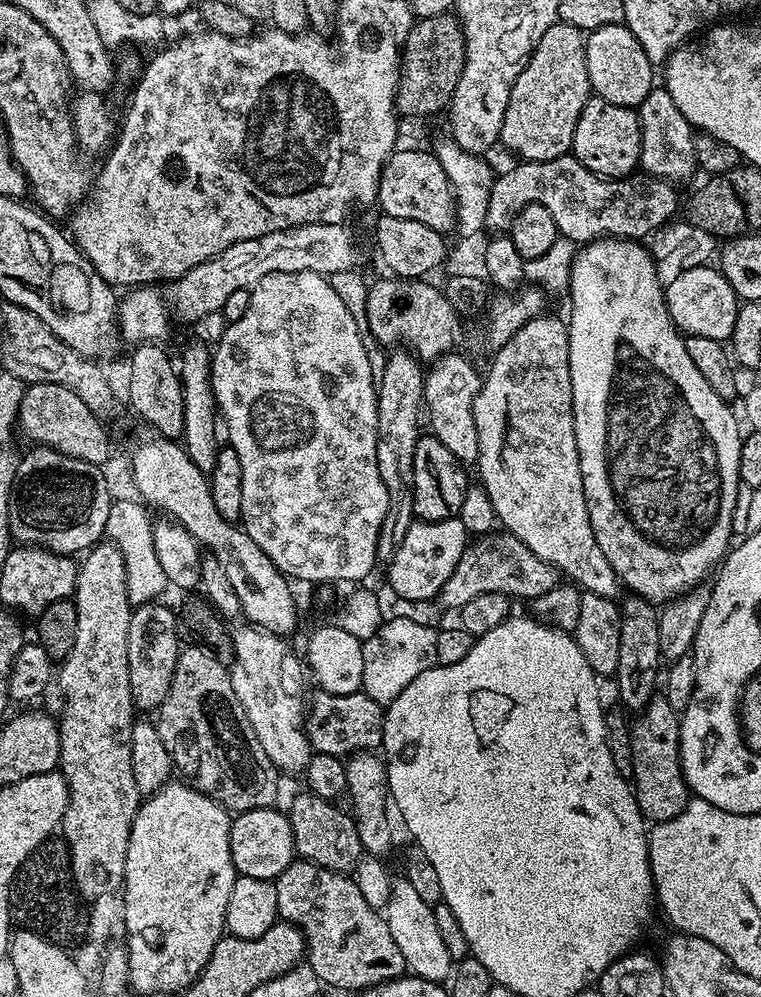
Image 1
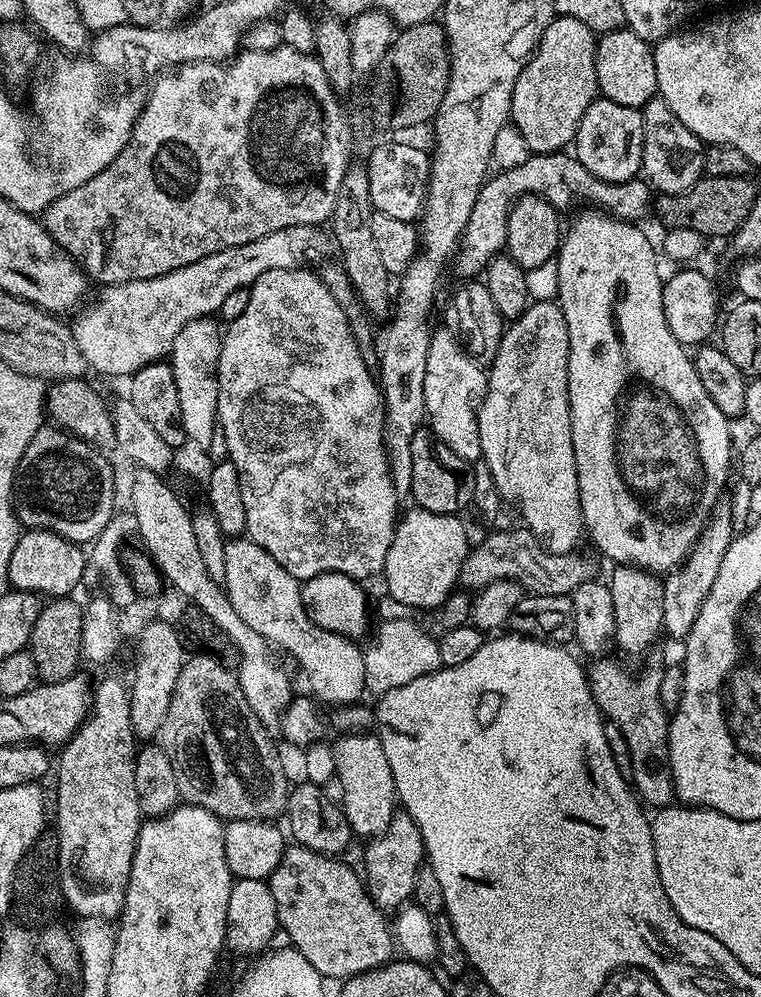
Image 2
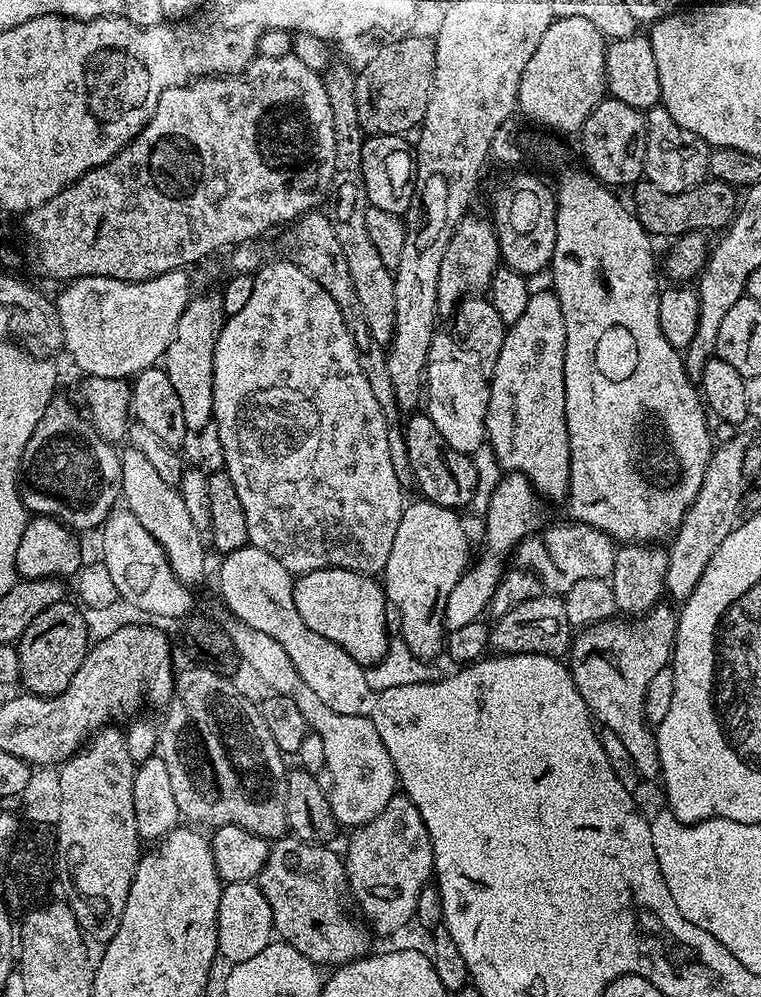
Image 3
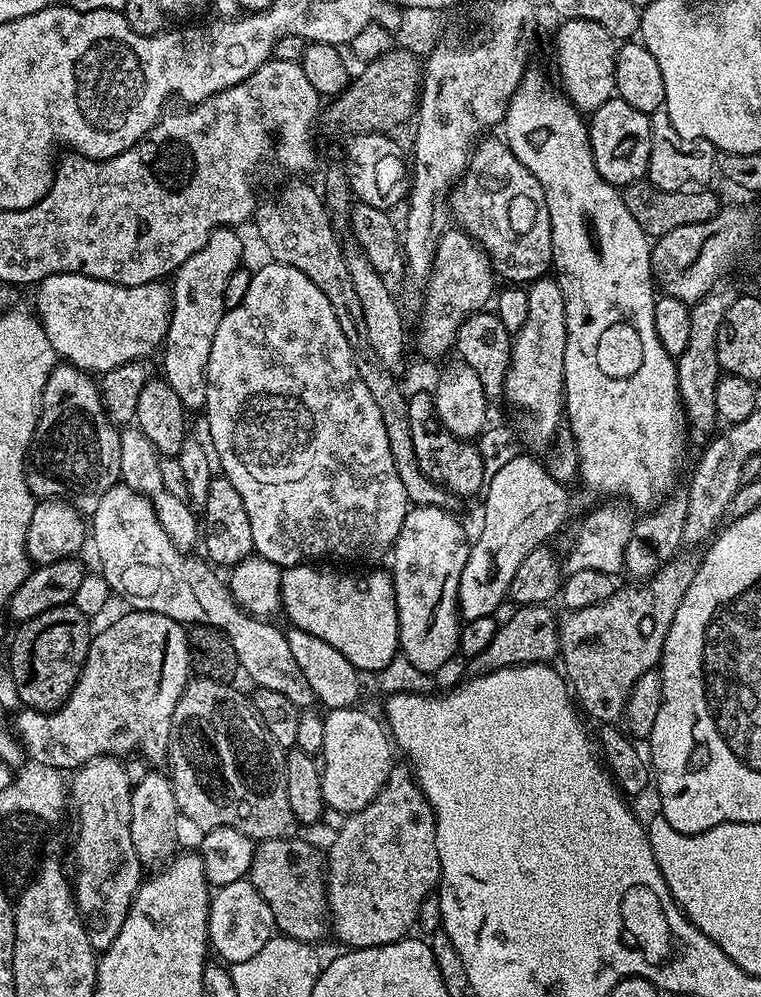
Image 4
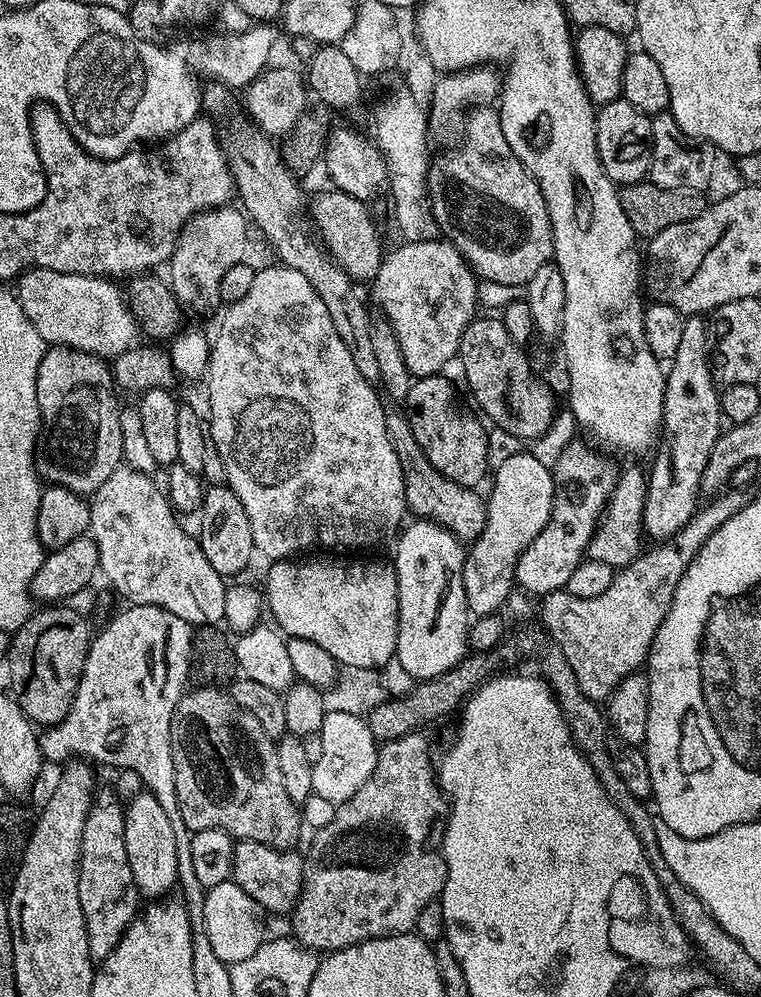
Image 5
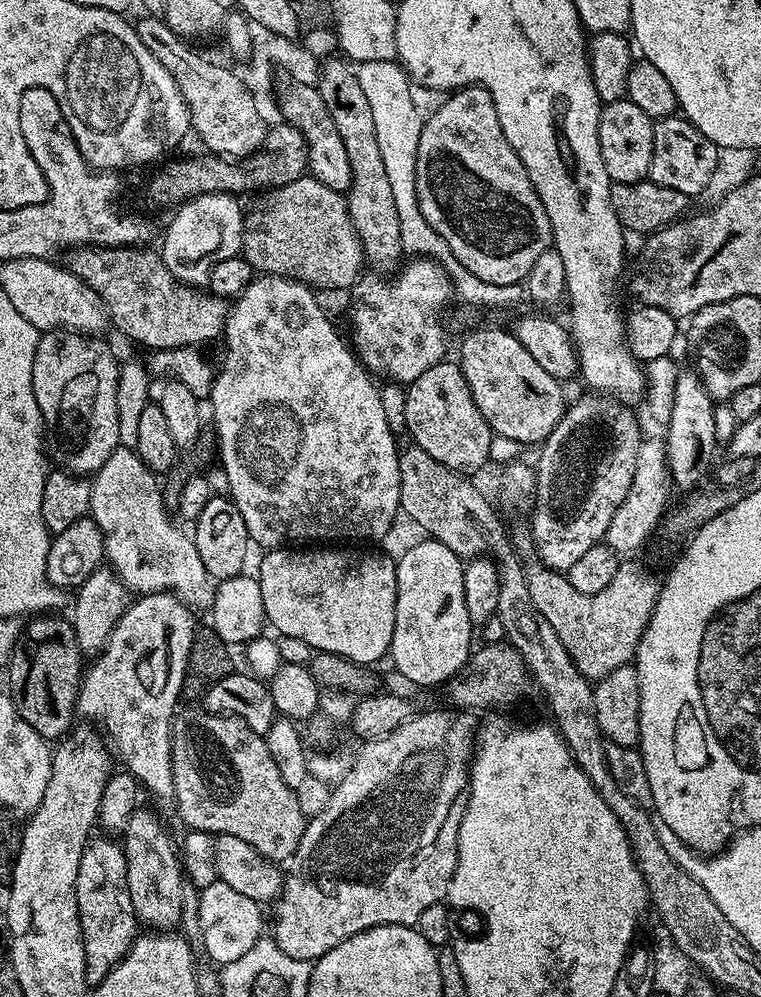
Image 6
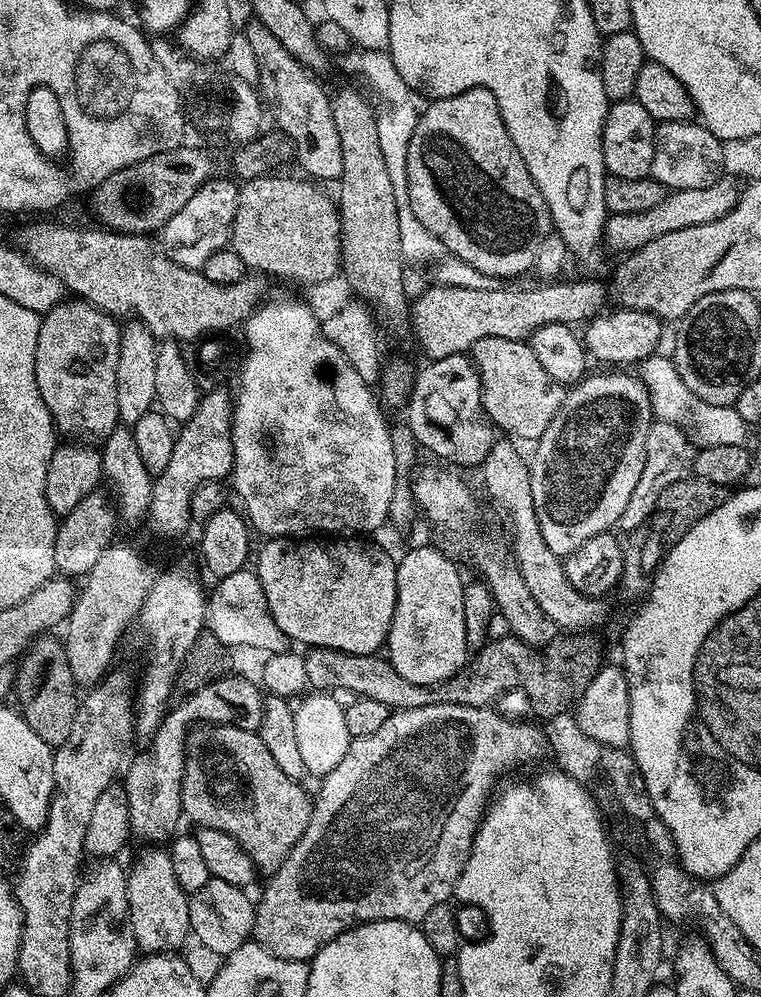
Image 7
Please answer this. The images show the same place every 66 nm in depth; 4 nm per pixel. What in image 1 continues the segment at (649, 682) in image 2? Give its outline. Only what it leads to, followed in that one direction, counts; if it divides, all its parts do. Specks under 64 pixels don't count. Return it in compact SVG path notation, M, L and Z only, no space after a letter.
M663 694L652 697L646 711L639 717L640 720L631 725L632 734L632 775L631 783L634 785L636 801L640 813L645 821L659 822L669 820L688 805L690 793L688 783L682 774L680 761L680 718L681 713L670 706Z

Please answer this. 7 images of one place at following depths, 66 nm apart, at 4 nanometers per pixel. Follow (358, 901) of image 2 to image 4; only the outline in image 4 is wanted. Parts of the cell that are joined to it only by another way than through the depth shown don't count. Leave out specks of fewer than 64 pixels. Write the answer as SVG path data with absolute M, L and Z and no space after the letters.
M296 839L259 841L247 879L266 898L266 906L270 906L270 914L276 919L277 933L315 945L330 932L326 868L321 853L319 856L306 841Z

